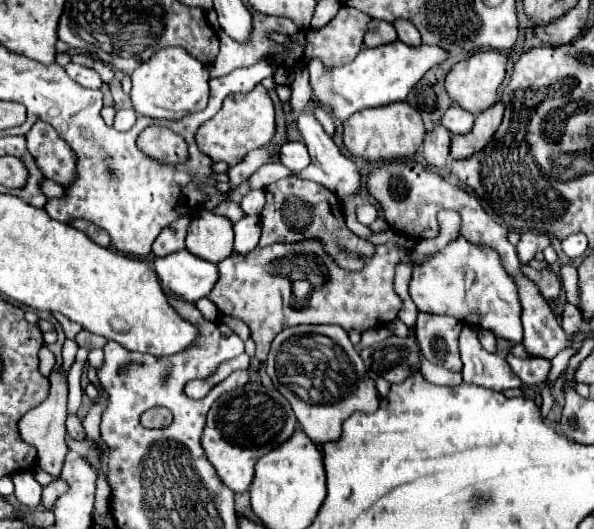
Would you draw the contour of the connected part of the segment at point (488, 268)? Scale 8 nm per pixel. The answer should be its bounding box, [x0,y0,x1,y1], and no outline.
[408,237,522,343]

